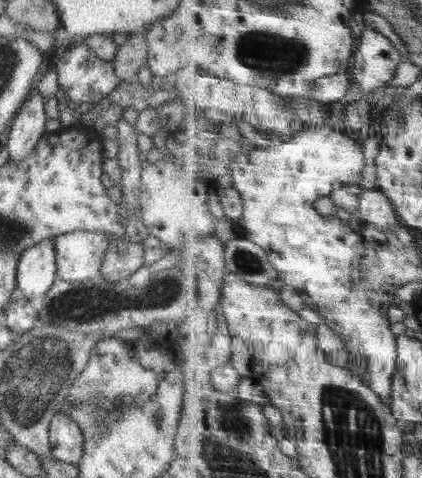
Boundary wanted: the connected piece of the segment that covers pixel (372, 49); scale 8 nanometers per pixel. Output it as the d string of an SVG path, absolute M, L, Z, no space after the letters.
M366 27L356 52L352 80L363 97L370 98L376 88L382 88L396 78L400 62L404 59L390 38Z

